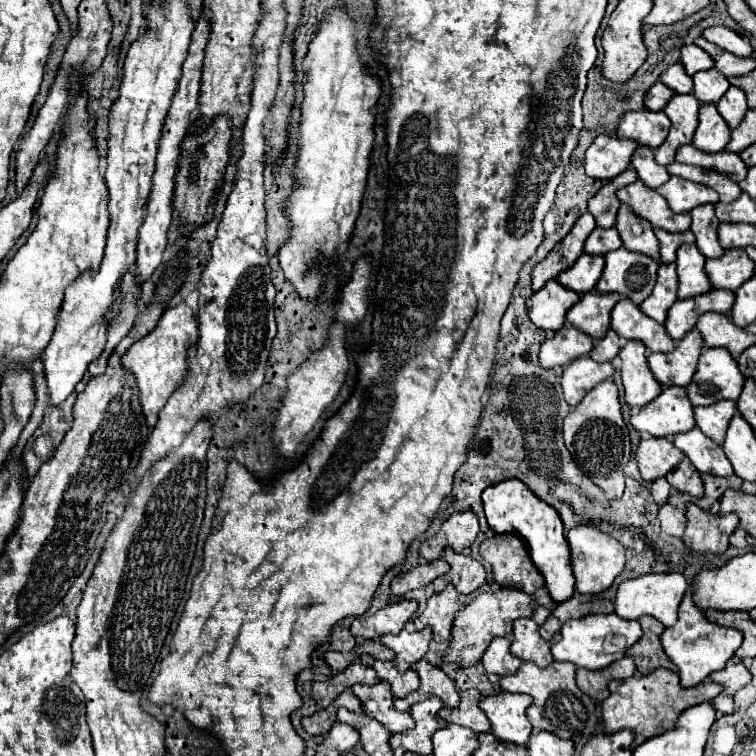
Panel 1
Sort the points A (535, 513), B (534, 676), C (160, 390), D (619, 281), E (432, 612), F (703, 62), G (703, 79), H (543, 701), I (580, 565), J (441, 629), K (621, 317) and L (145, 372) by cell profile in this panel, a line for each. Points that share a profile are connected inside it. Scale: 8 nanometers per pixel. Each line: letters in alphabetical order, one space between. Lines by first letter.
A
B H
C L
D
E J
F
G
I
K

